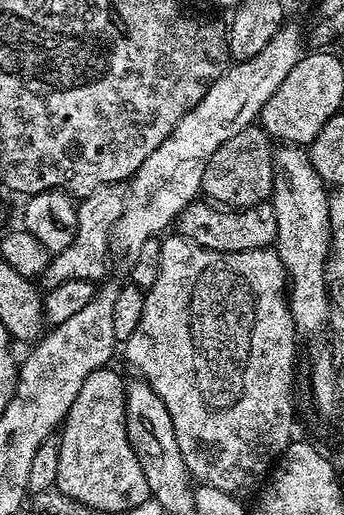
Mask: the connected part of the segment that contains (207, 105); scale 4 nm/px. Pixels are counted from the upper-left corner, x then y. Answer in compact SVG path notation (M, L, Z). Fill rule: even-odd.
M286 24L281 27L279 32L275 32L271 44L267 44L267 48L263 48L263 52L259 52L259 56L246 62L233 62L229 69L222 70L219 77L211 84L211 88L207 88L207 96L203 96L203 100L199 100L199 104L195 104L195 108L188 110L179 120L179 124L175 124L175 128L167 136L167 140L163 140L163 144L159 144L159 148L155 148L155 152L151 152L151 156L147 156L147 160L143 160L143 164L139 164L133 177L128 179L123 212L111 235L111 250L114 255L132 256L137 254L139 248L143 248L143 244L152 242L158 237L157 233L160 230L165 230L168 226L170 229L176 223L183 208L187 208L187 204L201 194L203 172L213 153L227 140L231 140L231 136L235 136L235 132L243 132L243 128L254 125L260 119L263 104L267 104L267 100L271 100L271 96L275 96L275 88L279 88L279 84L283 84L283 80L287 80L287 72L291 72L291 68L295 68L295 64L301 59L303 53L301 42L303 46L303 30L292 24Z

